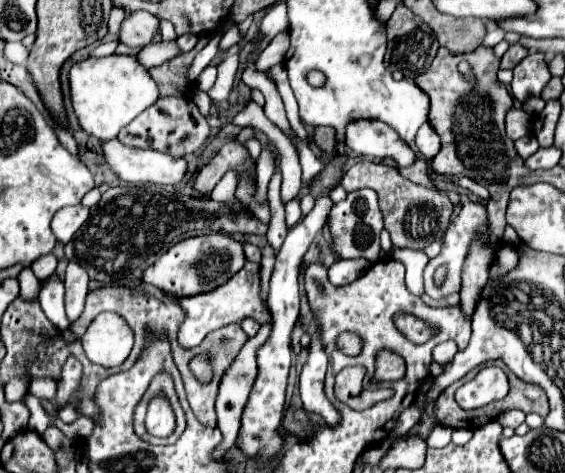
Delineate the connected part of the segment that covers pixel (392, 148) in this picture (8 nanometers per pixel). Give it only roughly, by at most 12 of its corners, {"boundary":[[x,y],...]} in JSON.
{"boundary":[[352,122],[346,144],[360,156],[394,158],[400,168],[417,159],[390,126]]}

